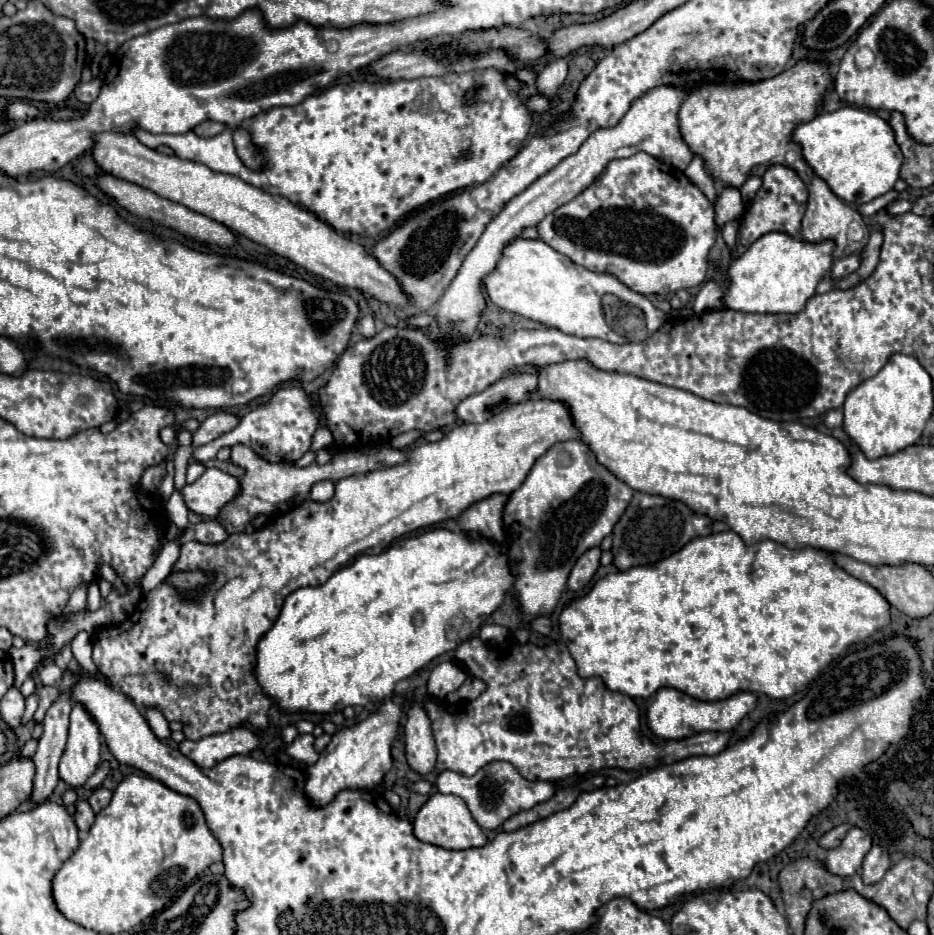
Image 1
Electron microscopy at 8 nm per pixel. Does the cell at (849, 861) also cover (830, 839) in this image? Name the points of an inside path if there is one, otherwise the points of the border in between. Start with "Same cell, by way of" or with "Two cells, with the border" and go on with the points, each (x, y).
Two cells, with the border (824, 850), (837, 848), (842, 843), (842, 840), (844, 840), (844, 838), (846, 837), (846, 834), (854, 826)

